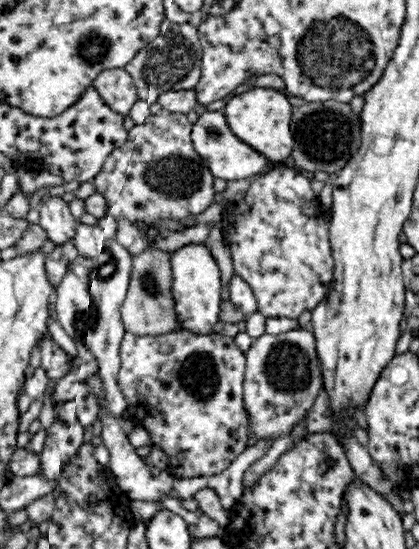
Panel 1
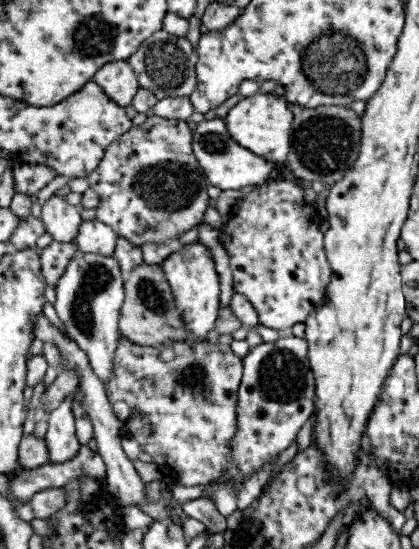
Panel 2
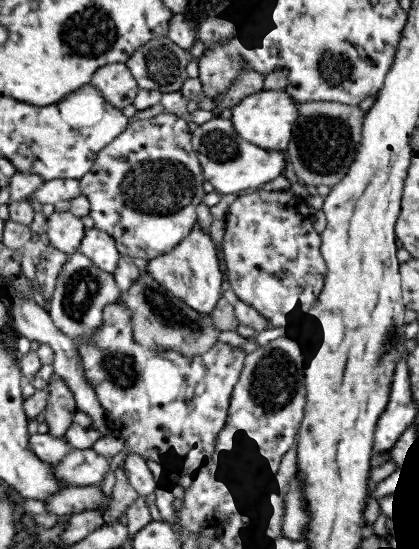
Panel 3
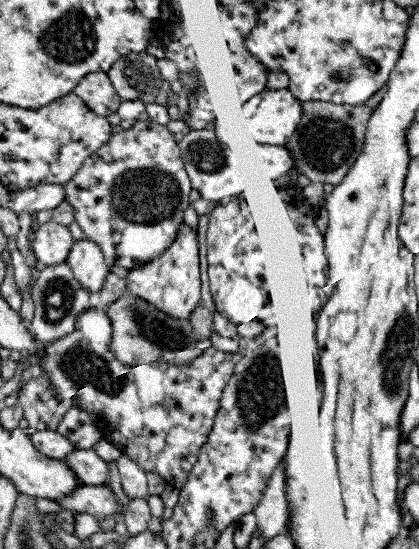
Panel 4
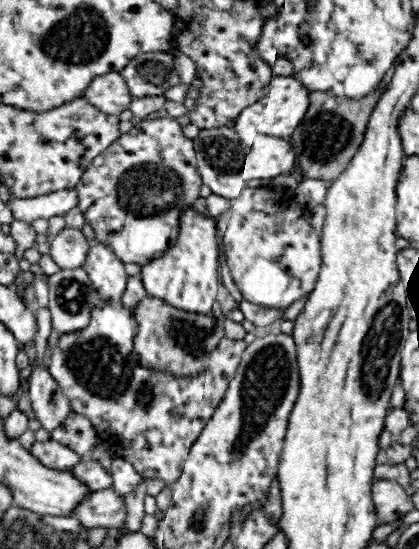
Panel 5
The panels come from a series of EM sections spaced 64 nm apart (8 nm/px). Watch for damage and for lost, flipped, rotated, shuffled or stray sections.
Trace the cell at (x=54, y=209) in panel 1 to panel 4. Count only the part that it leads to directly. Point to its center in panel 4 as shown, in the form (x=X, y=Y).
(x=51, y=244)

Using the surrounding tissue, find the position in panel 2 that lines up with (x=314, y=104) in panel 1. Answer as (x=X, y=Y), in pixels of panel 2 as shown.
(x=312, y=113)

